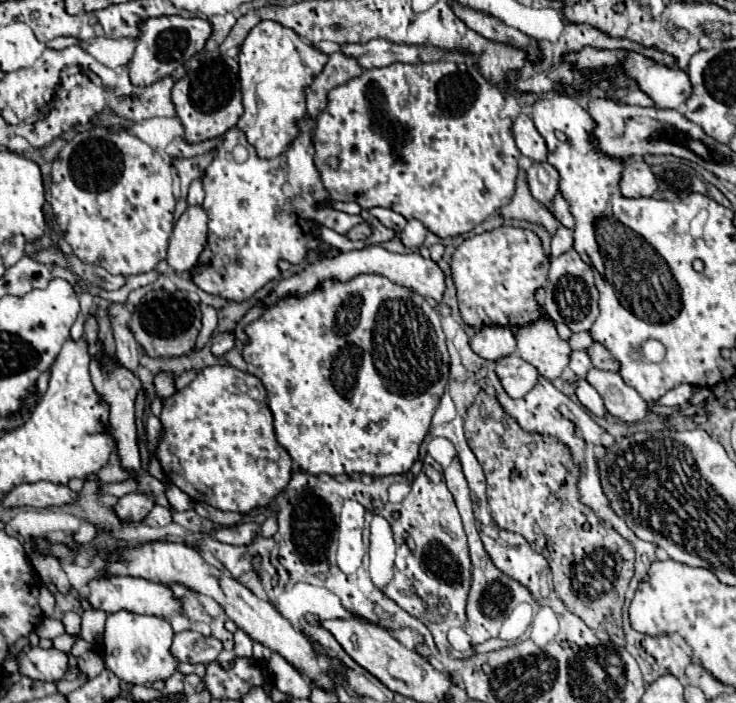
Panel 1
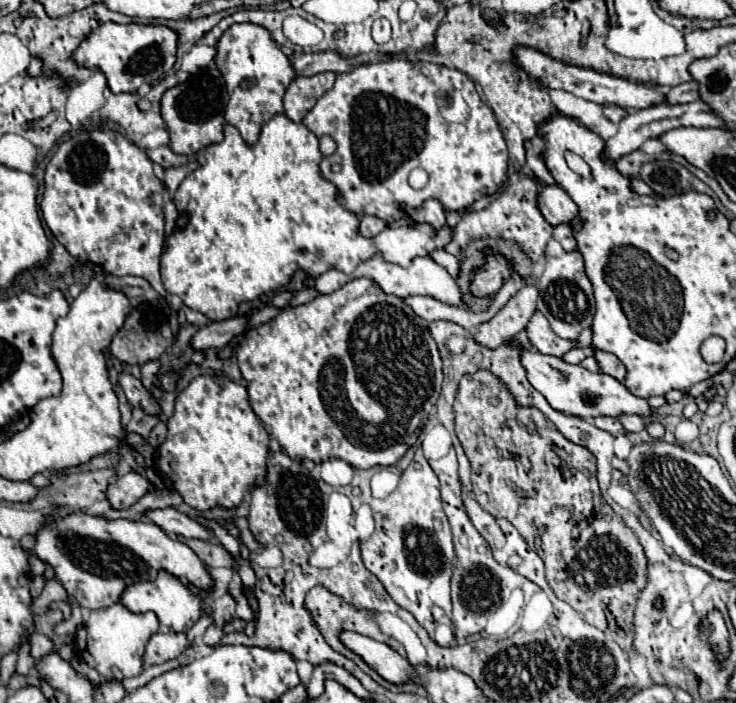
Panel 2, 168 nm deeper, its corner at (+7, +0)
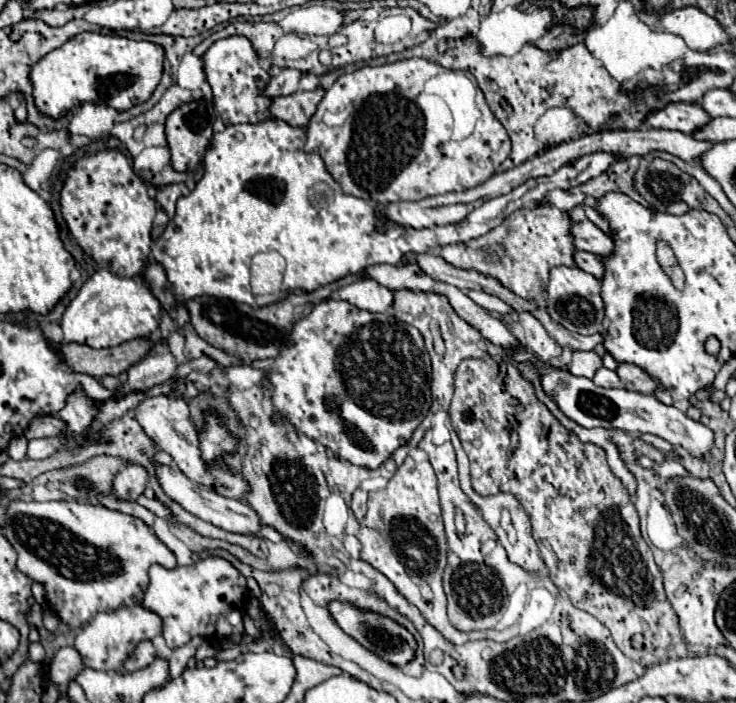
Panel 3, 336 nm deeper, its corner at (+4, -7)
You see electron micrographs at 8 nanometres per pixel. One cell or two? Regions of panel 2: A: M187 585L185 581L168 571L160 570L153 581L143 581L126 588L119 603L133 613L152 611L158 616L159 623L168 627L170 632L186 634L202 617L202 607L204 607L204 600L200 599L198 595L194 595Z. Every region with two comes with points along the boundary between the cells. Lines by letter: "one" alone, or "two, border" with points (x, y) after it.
A: one

